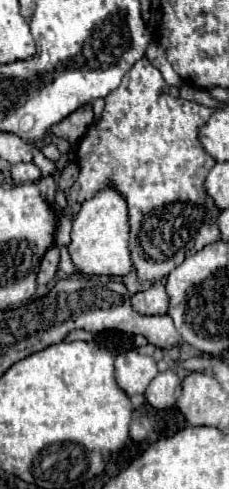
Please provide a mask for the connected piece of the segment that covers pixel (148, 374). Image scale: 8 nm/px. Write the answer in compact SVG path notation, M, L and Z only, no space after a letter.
M137 349L121 353L115 359L115 377L127 395L145 393L157 373L155 359L151 355L141 355Z

